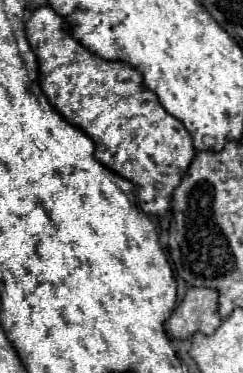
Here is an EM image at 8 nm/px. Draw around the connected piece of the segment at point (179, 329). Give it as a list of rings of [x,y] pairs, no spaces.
[[[190,286],[182,304],[166,322],[166,332],[172,338],[192,338],[194,332],[214,334],[222,318],[218,314],[218,290]]]

